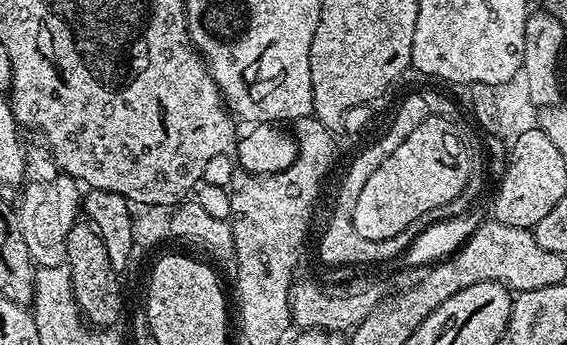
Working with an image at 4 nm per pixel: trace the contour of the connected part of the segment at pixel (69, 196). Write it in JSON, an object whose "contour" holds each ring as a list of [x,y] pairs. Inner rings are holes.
{"contour":[[[63,173],[50,181],[34,181],[27,185],[20,207],[18,203],[17,219],[27,251],[39,268],[61,267],[67,262],[66,239],[78,221],[81,209],[82,191],[79,184]]]}

